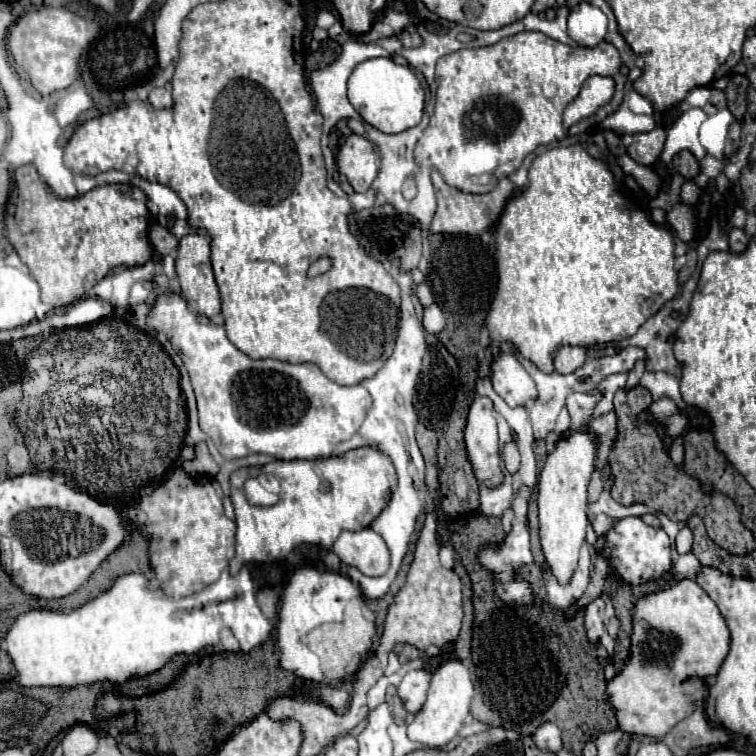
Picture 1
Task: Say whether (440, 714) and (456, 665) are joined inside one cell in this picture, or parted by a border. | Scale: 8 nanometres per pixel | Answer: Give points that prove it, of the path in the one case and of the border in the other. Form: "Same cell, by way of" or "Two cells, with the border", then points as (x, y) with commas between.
Same cell, by way of (444, 690)

